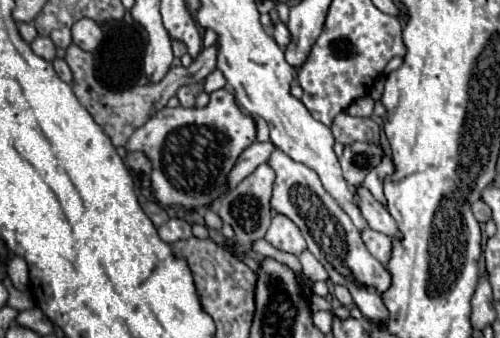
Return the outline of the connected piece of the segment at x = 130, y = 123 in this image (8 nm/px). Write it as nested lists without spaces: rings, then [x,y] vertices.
[[[76,44],[68,46],[64,60],[68,62],[68,66],[70,66],[72,74],[74,74],[72,90],[74,90],[76,98],[80,100],[80,104],[90,112],[90,116],[96,120],[96,124],[108,134],[108,138],[112,140],[114,146],[124,146],[136,128],[140,128],[148,118],[152,118],[158,110],[162,110],[172,96],[176,96],[176,90],[180,86],[192,84],[192,82],[200,82],[210,72],[214,72],[216,70],[216,54],[218,54],[218,48],[214,44],[210,48],[204,48],[200,52],[200,56],[188,68],[184,68],[184,66],[170,68],[170,72],[160,82],[144,84],[144,86],[134,86],[134,88],[128,88],[126,92],[112,92],[112,90],[104,88],[94,78],[94,56],[90,52],[78,48]]]

